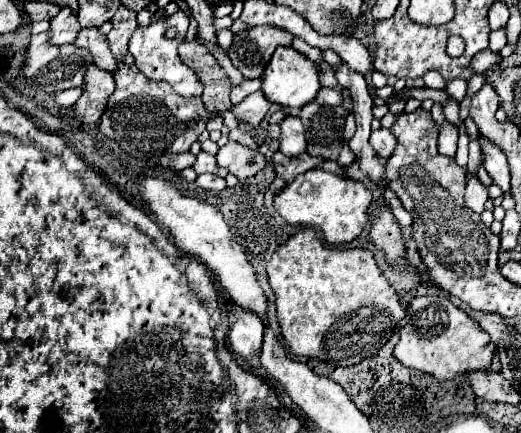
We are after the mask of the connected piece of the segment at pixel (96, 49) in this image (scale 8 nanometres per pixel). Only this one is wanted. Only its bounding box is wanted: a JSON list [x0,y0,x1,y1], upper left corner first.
[72,29,118,71]

